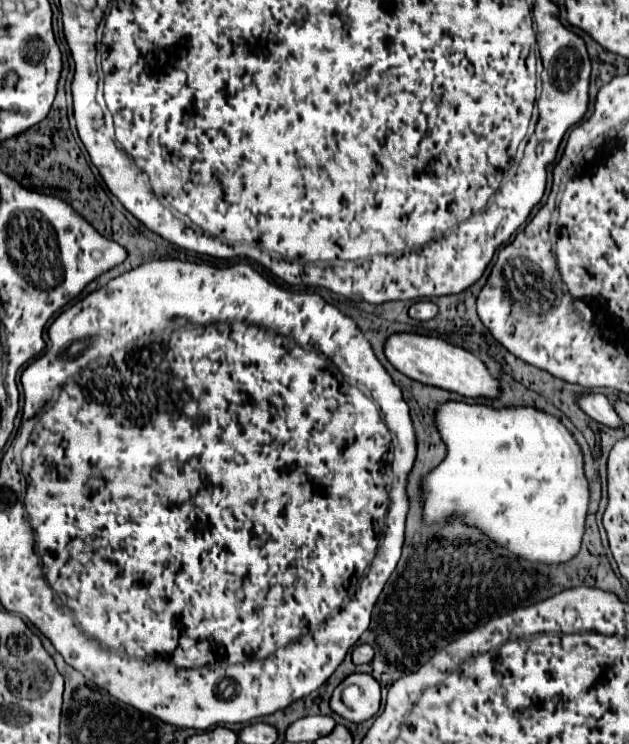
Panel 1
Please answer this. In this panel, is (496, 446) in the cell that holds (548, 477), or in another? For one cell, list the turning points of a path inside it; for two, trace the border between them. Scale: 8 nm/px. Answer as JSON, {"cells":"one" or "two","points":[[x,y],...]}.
{"cells":"one","points":[[547,473],[538,475]]}

